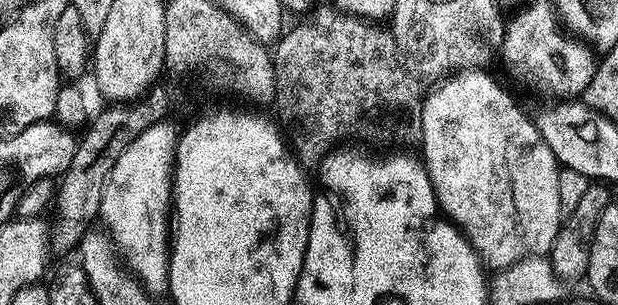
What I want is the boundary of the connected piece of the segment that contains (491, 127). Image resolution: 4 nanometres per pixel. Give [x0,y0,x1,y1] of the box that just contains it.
[421,69,565,272]

